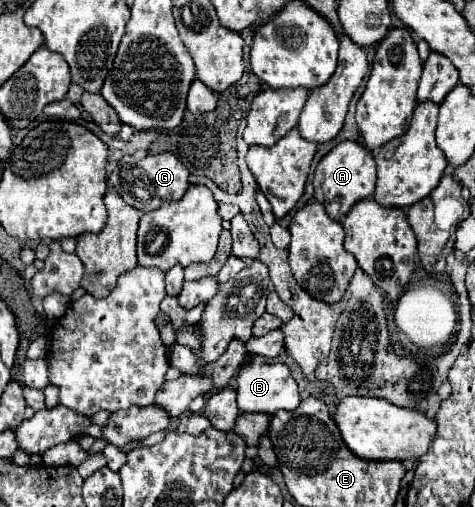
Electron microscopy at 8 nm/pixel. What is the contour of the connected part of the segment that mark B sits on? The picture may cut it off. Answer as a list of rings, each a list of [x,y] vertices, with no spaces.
[[[249,355],[247,361],[243,363],[243,369],[237,377],[237,403],[241,413],[277,413],[281,409],[293,411],[299,407],[301,397],[299,397],[299,387],[295,379],[291,377],[291,371],[285,363],[265,363],[263,357],[259,355]]]

